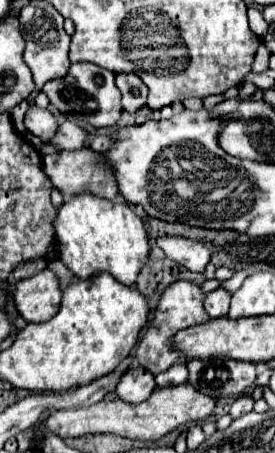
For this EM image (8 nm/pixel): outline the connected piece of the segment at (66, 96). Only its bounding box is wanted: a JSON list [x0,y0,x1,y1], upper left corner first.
[43,63,123,129]

